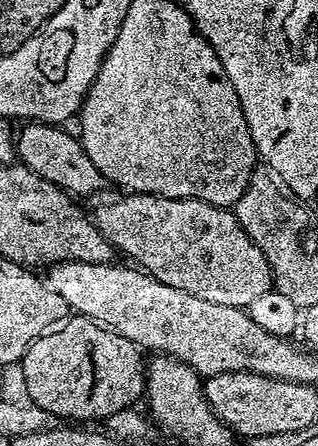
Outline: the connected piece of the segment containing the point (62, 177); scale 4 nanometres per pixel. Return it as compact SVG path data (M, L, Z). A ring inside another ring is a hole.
M28 122L22 127L22 132L20 130L16 136L16 156L27 168L75 198L94 196L102 187L107 187L107 180L100 174L100 170L96 170L96 162L88 158L81 139L75 133L73 136L65 132L65 127L41 122Z

